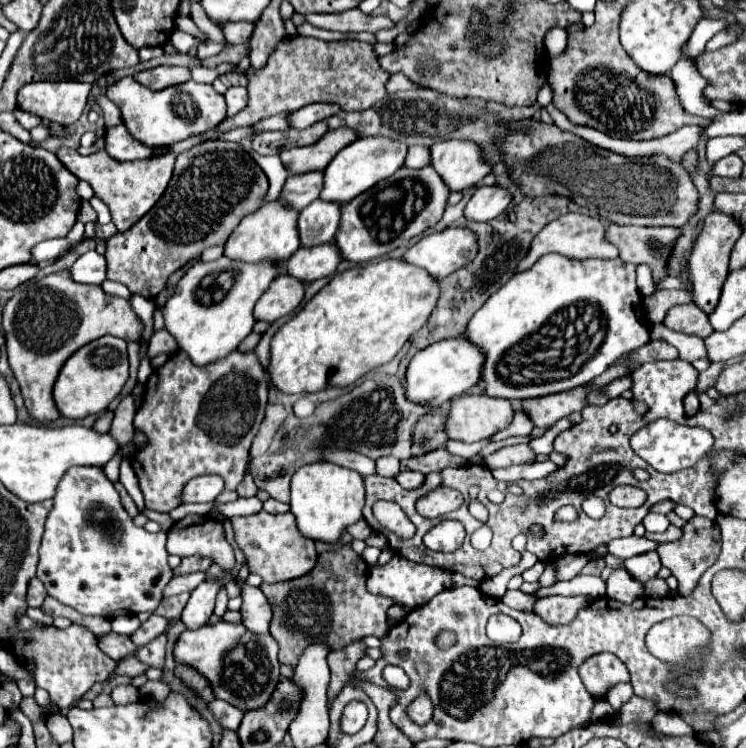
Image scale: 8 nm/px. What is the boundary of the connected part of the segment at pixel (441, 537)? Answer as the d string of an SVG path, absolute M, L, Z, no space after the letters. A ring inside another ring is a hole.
M442 520L436 524L428 534L424 534L424 542L430 550L440 550L440 552L454 552L460 548L464 540L464 526L454 520Z

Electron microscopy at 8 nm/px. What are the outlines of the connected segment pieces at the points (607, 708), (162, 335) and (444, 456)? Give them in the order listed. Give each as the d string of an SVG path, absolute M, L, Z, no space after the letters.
M600 698L600 700L596 700L594 702L594 708L592 708L592 722L594 720L602 720L602 716L612 716L614 714L614 708L604 700L604 698Z
M166 328L154 332L154 336L150 338L150 346L148 346L148 356L150 358L154 358L154 356L158 356L162 352L172 354L176 350L178 350L178 342L176 342L176 338Z
M440 448L440 450L432 450L428 454L422 454L422 456L412 456L406 460L400 460L400 470L418 470L422 474L430 474L430 472L442 470L446 466L460 466L460 464L466 464L466 460L460 456L452 456Z

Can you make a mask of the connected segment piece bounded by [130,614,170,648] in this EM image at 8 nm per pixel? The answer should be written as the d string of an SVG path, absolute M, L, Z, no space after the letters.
M152 614L150 616L150 620L148 622L144 622L130 638L132 638L132 642L138 646L138 648L142 648L144 644L148 644L150 640L154 640L156 636L160 636L162 632L166 632L166 628L168 628L168 620L166 618L162 618L162 616L156 616L156 614Z

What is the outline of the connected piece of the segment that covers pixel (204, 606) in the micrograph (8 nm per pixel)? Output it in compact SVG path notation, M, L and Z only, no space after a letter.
M204 580L192 594L190 600L182 612L182 622L190 628L196 630L202 624L208 622L208 618L214 612L214 600L216 594L220 590L220 582L218 580Z

